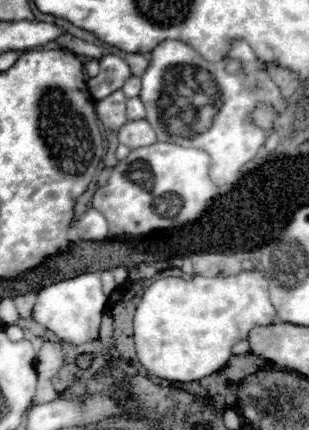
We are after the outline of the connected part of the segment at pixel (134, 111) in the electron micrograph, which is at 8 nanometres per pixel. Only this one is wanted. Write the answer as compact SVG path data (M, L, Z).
M129 98L127 100L127 118L129 120L141 120L145 118L145 106L139 98Z

